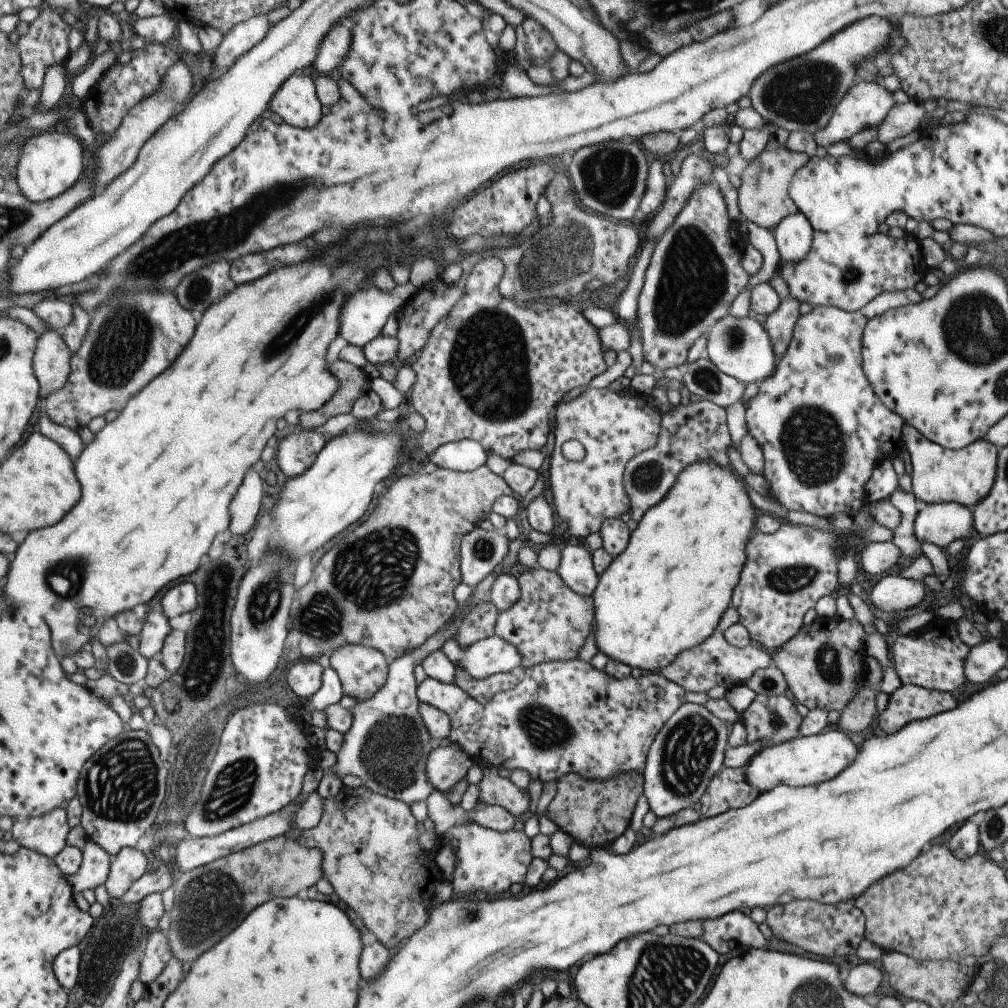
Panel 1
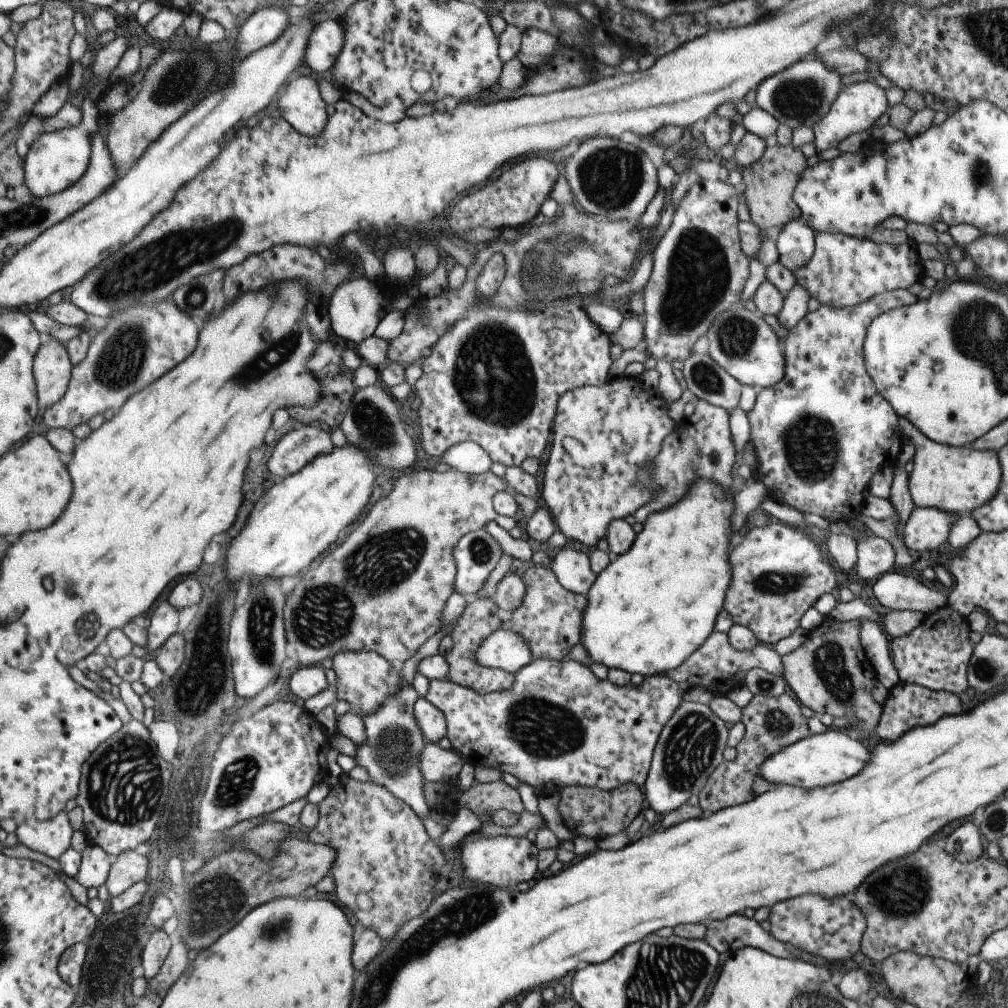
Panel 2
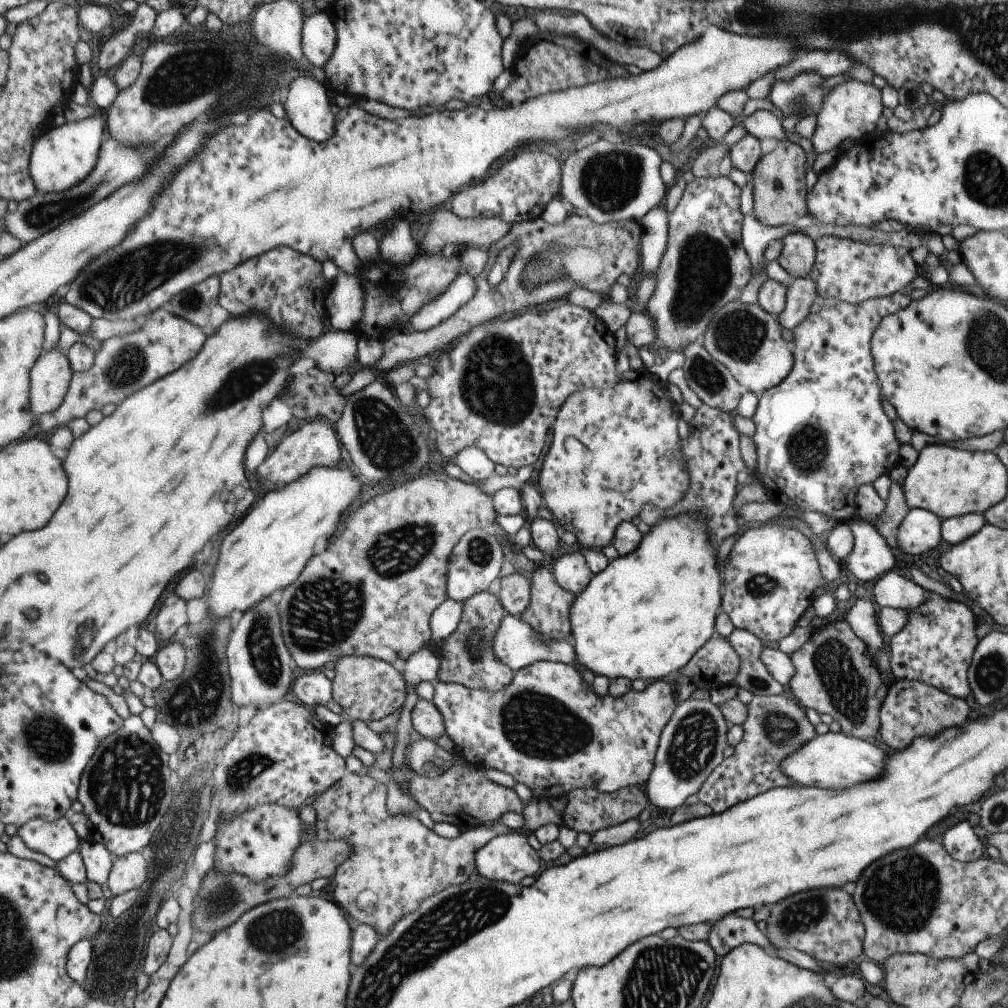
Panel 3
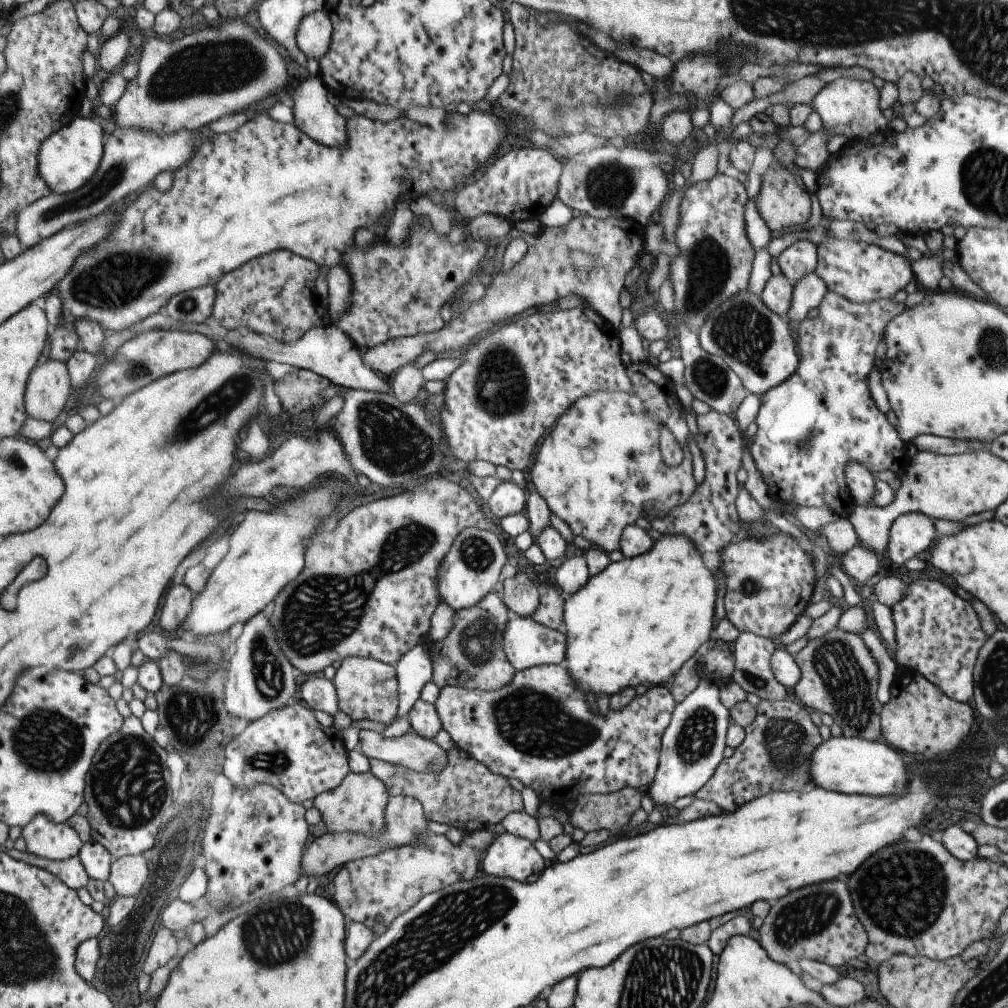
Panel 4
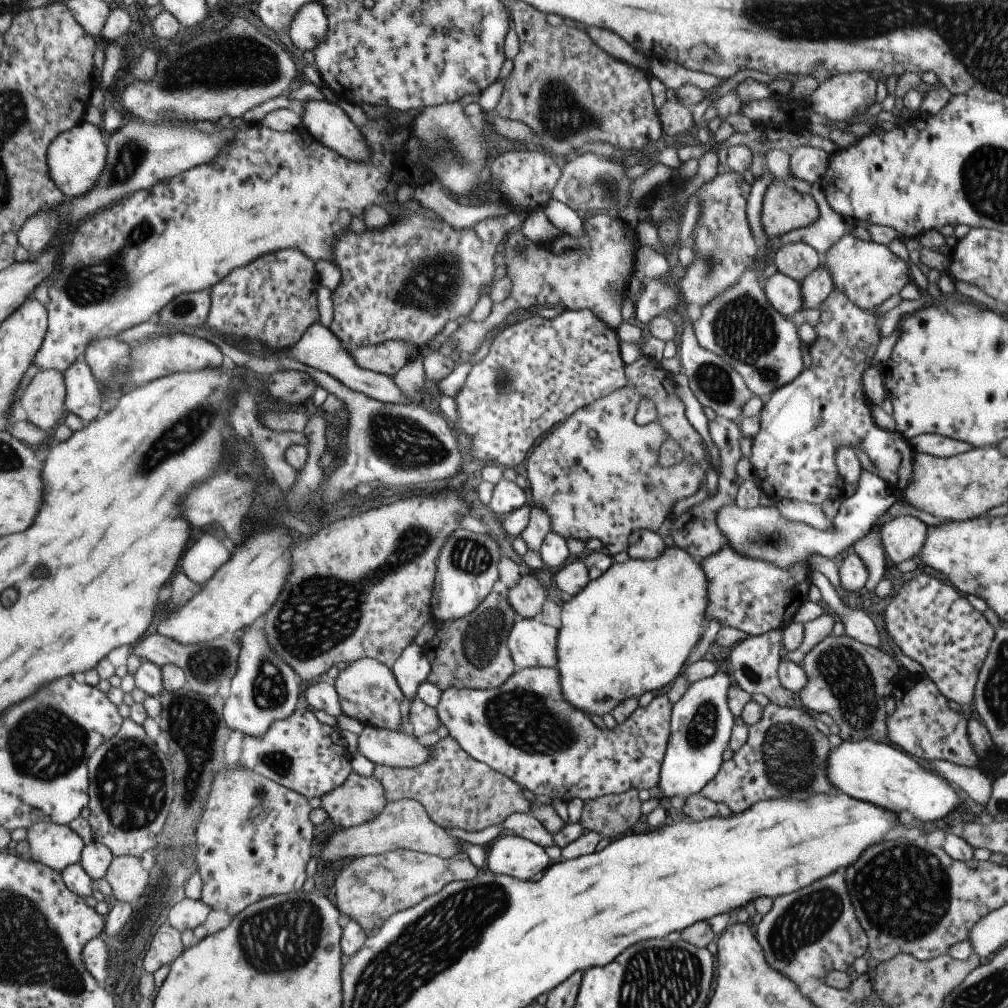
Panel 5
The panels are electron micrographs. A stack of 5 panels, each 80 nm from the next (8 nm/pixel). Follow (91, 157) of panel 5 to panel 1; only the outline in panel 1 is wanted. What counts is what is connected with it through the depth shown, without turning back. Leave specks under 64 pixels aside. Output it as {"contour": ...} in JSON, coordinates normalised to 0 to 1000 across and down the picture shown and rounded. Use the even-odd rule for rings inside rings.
{"contour":[[[60,129],[33,135],[24,143],[18,159],[16,182],[31,200],[52,198],[63,193],[82,178],[85,174],[82,153],[85,152],[79,139],[80,137],[72,131]]]}

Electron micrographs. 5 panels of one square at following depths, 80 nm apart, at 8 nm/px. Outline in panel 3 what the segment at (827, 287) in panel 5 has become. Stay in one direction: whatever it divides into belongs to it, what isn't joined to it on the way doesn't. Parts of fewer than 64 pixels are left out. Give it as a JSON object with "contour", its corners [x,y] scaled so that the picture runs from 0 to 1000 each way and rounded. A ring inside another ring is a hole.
{"contour":[[[788,275],[780,285],[778,305],[771,313],[772,321],[783,327],[789,325],[803,312],[809,294],[809,283],[803,275]]]}

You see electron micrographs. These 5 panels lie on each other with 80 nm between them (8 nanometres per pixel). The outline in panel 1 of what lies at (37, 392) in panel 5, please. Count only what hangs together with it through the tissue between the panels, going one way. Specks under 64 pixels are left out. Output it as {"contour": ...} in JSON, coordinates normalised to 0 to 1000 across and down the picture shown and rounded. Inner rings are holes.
{"contour":[[[49,327],[40,332],[34,352],[34,367],[41,384],[40,393],[43,396],[63,385],[68,379],[71,353],[59,328]]]}

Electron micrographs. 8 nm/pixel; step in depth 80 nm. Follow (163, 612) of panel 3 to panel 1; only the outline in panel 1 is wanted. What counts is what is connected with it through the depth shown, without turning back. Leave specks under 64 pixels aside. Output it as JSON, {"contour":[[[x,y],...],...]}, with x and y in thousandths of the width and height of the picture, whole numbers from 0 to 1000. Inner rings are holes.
{"contour":[[[150,597],[151,604],[145,610],[144,623],[139,631],[139,647],[148,655],[159,649],[162,644],[162,635],[170,627],[168,613],[162,611],[162,603],[159,599]]]}

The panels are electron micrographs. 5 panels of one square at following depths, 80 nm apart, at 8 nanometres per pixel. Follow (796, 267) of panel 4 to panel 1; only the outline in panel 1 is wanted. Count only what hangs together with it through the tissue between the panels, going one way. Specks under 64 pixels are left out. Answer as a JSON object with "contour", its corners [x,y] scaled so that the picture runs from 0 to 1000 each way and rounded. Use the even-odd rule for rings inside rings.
{"contour":[[[795,210],[777,216],[766,231],[773,257],[777,260],[793,260],[801,254],[807,228]]]}

